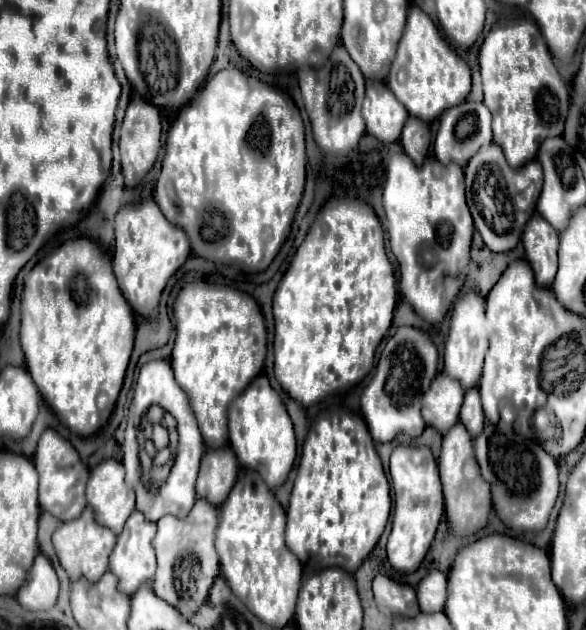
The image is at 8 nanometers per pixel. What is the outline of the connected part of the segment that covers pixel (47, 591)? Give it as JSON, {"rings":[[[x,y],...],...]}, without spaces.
{"rings":[[[38,552],[26,582],[16,592],[16,600],[22,604],[22,608],[38,612],[52,608],[56,598],[58,598],[58,576],[52,568],[52,562],[42,552]]]}

